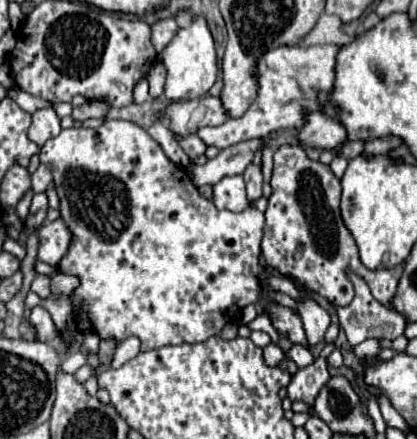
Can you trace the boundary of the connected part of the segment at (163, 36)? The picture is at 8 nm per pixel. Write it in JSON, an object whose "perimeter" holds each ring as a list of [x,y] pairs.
{"perimeter":[[[171,18],[159,20],[157,24],[151,26],[151,40],[153,40],[157,54],[163,54],[163,46],[167,46],[167,42],[171,42],[171,38],[175,36],[175,30],[179,30],[179,24]]]}

